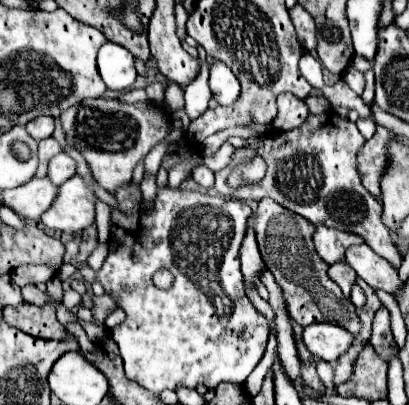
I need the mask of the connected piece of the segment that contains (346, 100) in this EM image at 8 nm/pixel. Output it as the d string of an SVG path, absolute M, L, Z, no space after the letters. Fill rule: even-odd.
M338 80L334 86L324 86L322 94L332 106L346 106L350 110L356 110L360 118L374 118L372 108L366 106L362 98L356 92L352 92L344 80Z

